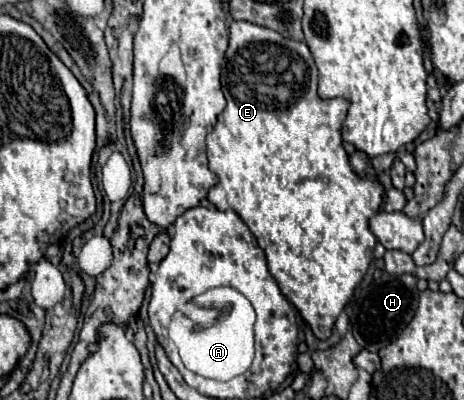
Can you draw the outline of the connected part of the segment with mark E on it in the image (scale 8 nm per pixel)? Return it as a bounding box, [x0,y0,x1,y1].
[206,22,382,340]

